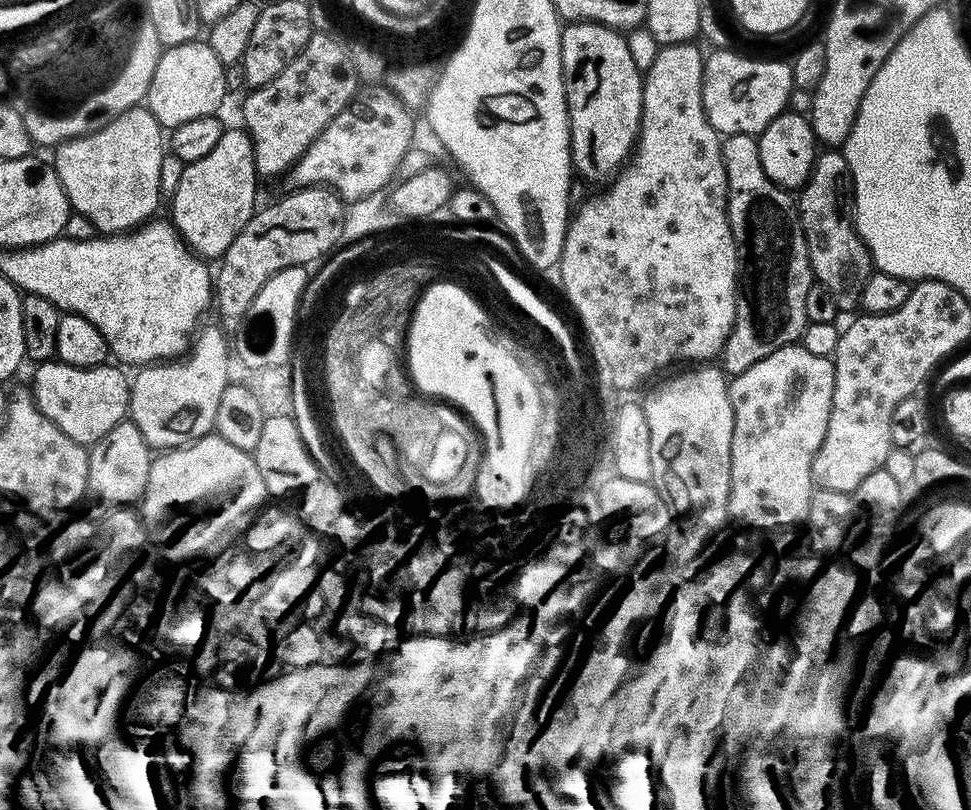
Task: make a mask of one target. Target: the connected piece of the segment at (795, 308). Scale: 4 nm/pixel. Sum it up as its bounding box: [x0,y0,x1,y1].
[722,134,814,377]

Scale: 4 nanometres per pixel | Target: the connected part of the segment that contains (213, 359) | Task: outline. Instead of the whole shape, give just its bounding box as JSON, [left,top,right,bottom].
[128,327,230,450]

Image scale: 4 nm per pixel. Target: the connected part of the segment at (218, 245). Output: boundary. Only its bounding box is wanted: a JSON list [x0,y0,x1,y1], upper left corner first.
[170,127,258,258]

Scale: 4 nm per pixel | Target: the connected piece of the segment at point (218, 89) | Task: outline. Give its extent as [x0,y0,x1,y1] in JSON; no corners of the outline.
[146,39,226,130]

